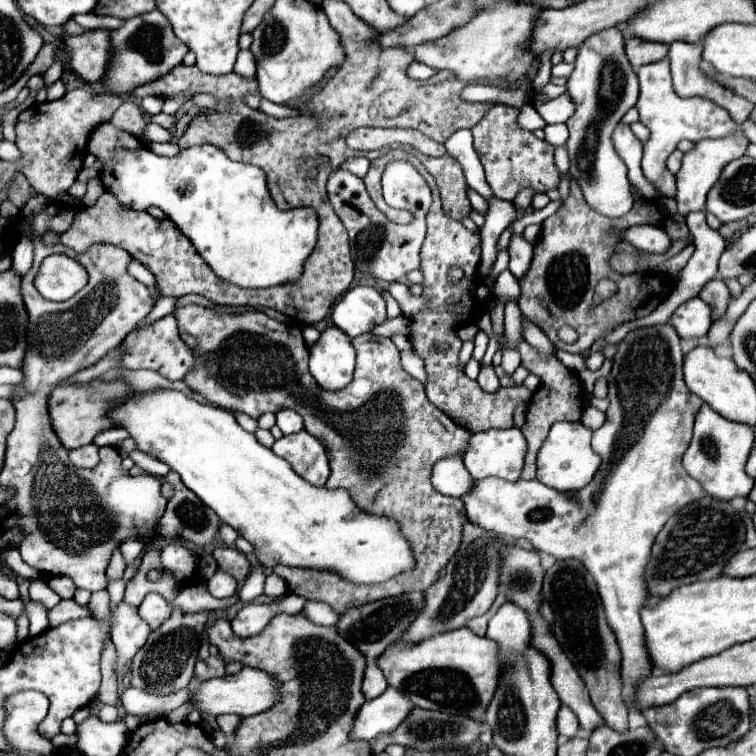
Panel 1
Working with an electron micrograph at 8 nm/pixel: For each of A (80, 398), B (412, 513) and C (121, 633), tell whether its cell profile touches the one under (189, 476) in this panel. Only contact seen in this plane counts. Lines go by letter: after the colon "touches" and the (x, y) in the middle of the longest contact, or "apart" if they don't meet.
A: touches (113, 406)
B: touches (368, 514)
C: apart

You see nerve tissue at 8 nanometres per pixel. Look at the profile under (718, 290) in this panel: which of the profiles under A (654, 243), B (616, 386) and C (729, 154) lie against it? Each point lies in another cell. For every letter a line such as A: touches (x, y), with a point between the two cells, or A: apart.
A: apart
B: apart
C: apart

